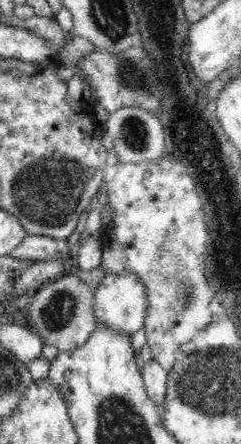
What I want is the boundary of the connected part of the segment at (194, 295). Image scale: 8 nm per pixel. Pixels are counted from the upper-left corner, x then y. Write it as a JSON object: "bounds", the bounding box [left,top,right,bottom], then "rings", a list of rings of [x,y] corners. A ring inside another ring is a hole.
{"bounds":[101,156,213,372],"rings":[[[172,156],[163,157],[159,163],[117,163],[117,174],[108,184],[109,205],[115,216],[113,228],[109,229],[107,241],[102,243],[101,268],[107,274],[135,272],[145,282],[147,292],[148,315],[144,324],[147,345],[151,353],[168,372],[173,369],[181,351],[179,346],[189,343],[193,335],[213,322],[209,310],[213,299],[213,289],[205,276],[205,225],[203,202],[200,201],[196,185],[189,175],[189,169]]]}

